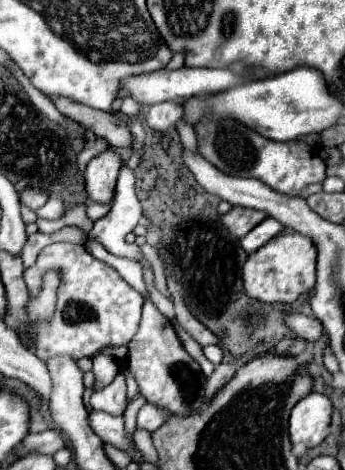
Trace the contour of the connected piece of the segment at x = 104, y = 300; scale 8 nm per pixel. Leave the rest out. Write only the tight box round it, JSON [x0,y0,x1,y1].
[23,243,143,361]

